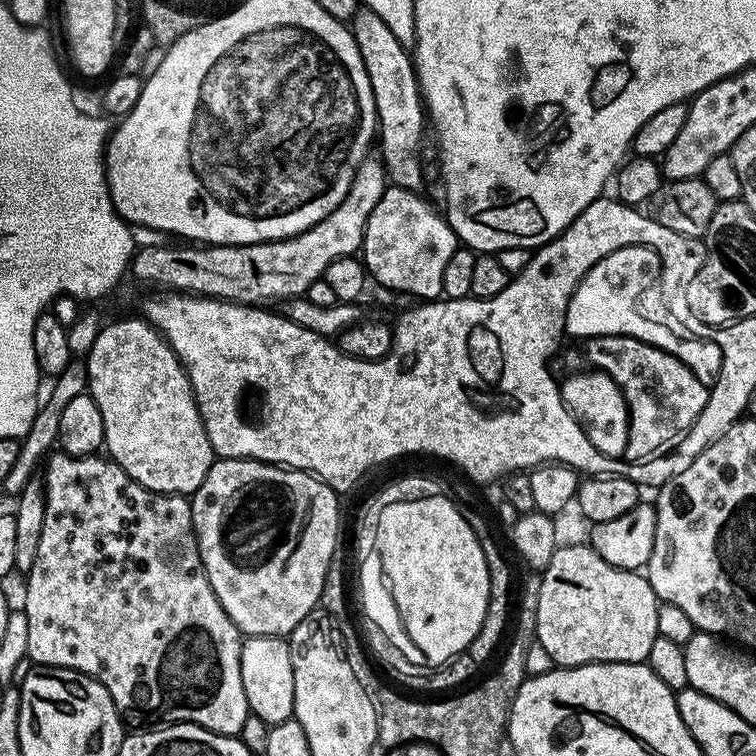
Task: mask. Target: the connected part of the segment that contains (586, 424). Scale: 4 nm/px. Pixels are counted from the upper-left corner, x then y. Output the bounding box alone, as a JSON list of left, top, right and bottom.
[560,370,629,459]

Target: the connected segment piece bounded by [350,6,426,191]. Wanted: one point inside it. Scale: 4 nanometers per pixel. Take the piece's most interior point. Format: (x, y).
(400, 112)

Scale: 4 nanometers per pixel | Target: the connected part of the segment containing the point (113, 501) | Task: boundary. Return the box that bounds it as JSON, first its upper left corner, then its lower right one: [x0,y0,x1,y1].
[23,450,250,737]

